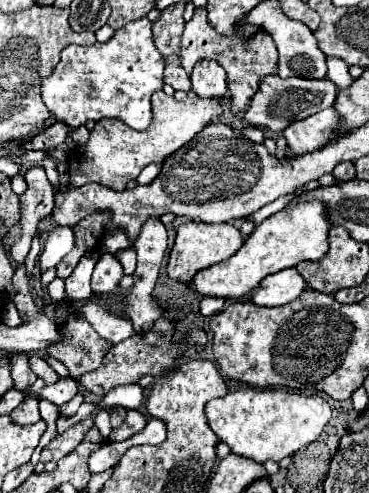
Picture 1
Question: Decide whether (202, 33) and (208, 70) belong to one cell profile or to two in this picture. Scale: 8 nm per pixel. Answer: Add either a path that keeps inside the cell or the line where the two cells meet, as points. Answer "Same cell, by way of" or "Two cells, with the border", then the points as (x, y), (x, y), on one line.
Two cells, with the border (190, 74), (192, 73), (193, 67), (200, 60), (215, 60), (226, 71), (226, 82), (228, 83), (228, 96)

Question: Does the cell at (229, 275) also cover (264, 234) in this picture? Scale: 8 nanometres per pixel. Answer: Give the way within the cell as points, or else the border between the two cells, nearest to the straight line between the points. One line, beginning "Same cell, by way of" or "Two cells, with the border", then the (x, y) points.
Same cell, by way of (248, 258)

